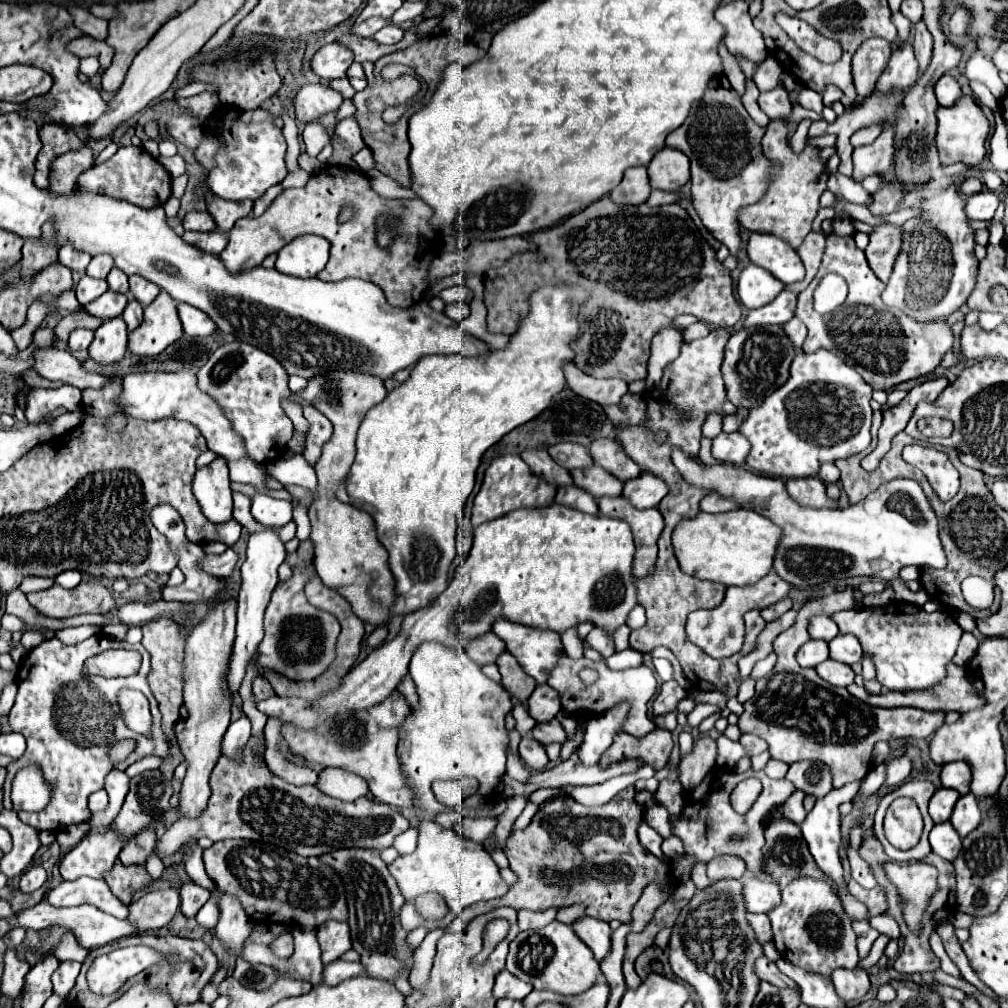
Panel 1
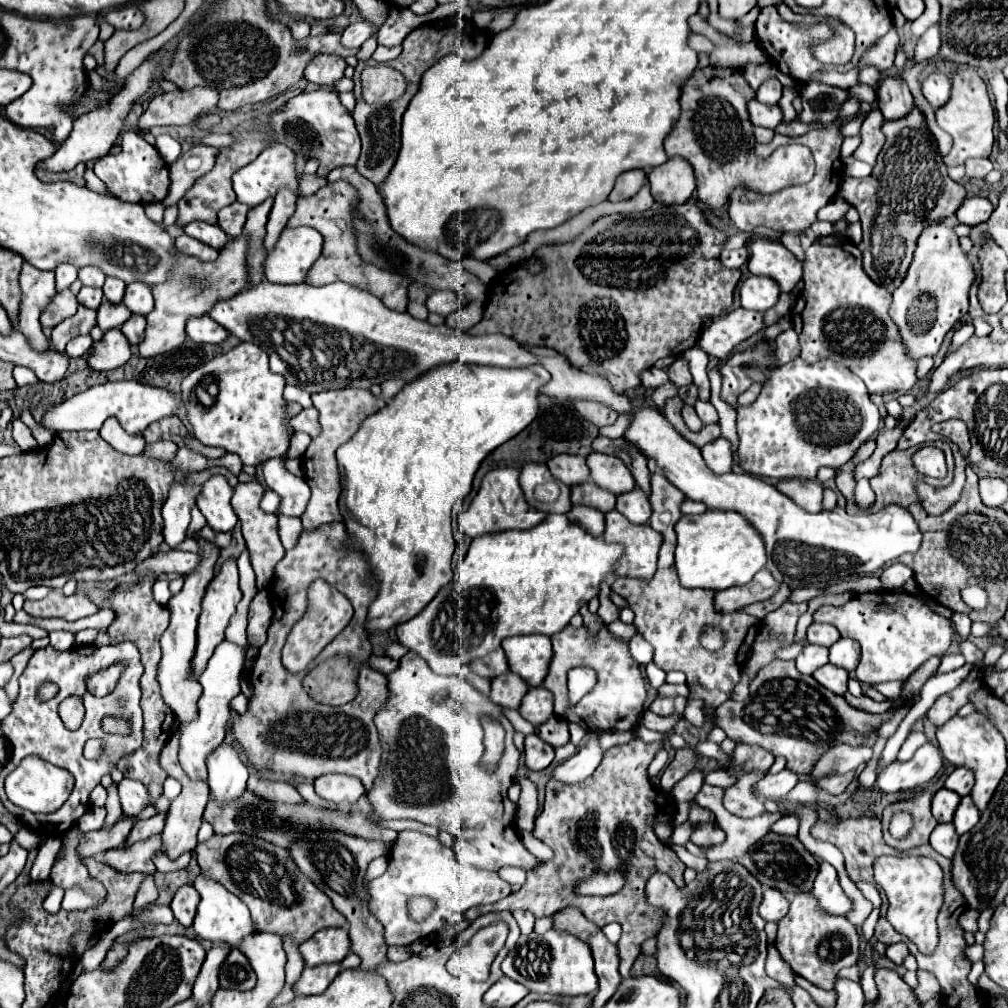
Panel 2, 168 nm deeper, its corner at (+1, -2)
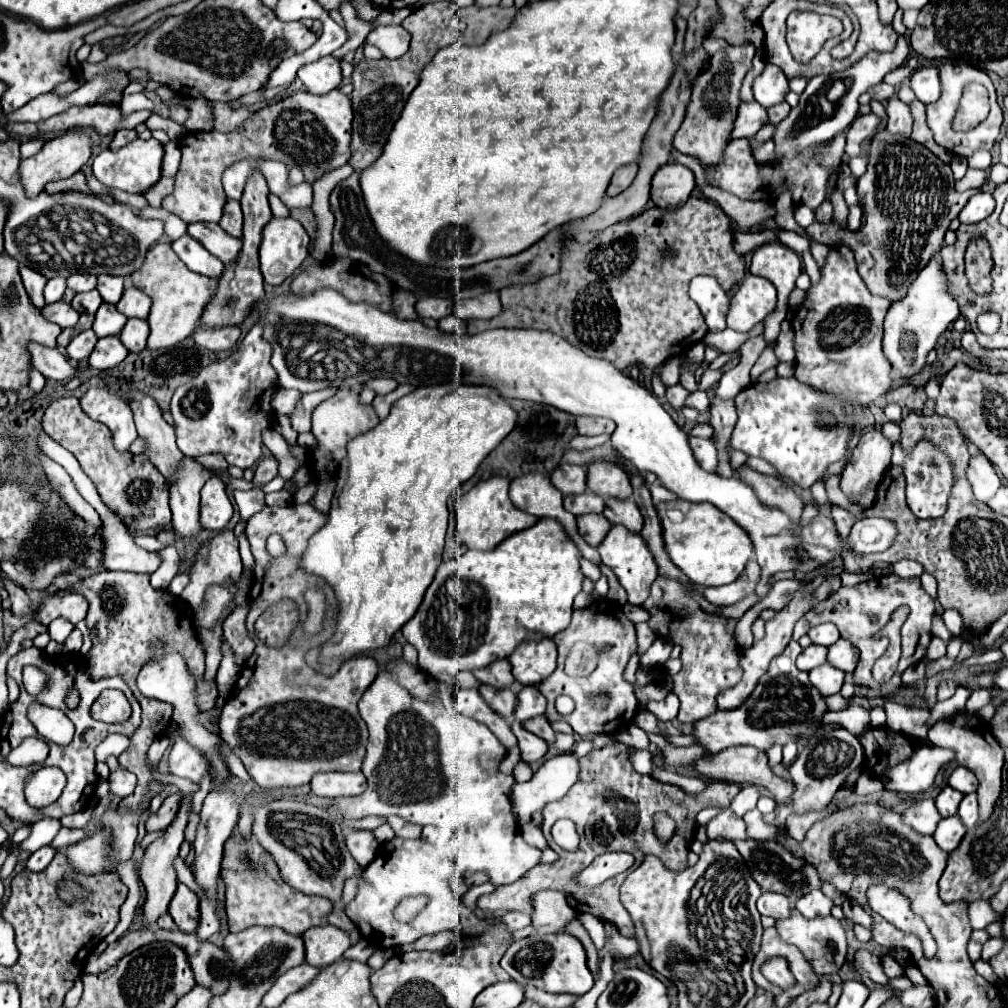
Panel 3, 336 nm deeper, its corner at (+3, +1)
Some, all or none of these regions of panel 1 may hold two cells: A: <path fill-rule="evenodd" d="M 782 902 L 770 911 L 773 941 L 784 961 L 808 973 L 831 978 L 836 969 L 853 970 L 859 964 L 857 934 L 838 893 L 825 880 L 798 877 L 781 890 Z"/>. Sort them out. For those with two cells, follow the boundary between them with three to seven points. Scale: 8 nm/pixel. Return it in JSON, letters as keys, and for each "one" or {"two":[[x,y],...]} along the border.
{"A":"one"}

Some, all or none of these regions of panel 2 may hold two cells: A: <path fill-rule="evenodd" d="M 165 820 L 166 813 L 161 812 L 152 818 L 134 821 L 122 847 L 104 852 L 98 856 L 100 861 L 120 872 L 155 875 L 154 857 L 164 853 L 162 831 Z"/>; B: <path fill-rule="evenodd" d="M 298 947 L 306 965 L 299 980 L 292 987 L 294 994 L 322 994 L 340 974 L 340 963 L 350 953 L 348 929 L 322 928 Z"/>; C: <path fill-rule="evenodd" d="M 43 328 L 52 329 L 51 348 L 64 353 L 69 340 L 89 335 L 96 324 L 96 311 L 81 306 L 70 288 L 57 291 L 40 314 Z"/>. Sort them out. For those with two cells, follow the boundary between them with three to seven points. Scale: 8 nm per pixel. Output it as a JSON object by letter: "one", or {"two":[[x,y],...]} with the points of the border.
{"A":{"two":[[161,833],[156,833],[126,847],[122,847]]},"B":{"two":[[339,963],[332,961],[314,966],[305,965]]},"C":{"two":[[80,305],[73,315],[66,317],[51,328]]}}

